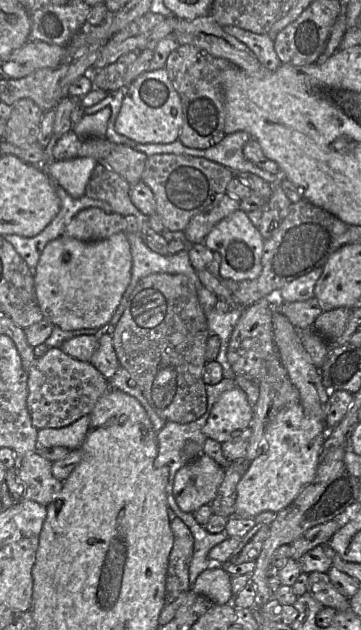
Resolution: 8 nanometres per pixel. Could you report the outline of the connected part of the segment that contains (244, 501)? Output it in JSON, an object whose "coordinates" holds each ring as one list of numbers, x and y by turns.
{"coordinates":[[301,403,281,409,268,424,258,447,258,456,250,463,237,485,235,515,254,518,264,511,278,513,291,504,316,475,327,431,325,423,314,420,305,414]]}

